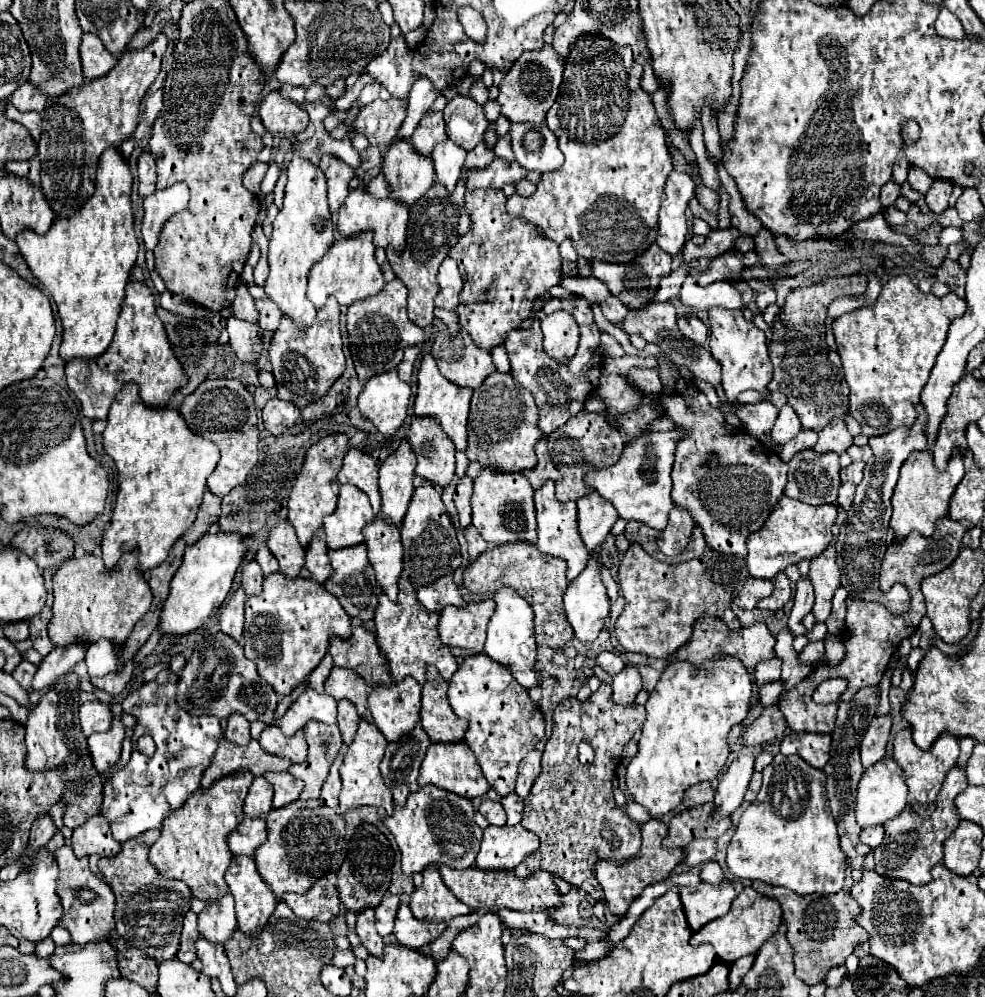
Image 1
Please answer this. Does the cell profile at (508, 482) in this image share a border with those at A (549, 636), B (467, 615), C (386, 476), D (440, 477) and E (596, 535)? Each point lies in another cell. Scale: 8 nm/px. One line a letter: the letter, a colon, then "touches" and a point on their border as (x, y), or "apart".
A: touches (513, 543)
B: apart
C: apart
D: apart
E: apart

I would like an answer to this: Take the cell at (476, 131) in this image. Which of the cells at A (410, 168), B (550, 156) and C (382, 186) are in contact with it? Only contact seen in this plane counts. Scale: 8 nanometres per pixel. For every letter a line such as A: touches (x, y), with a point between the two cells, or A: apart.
A: apart
B: apart
C: apart

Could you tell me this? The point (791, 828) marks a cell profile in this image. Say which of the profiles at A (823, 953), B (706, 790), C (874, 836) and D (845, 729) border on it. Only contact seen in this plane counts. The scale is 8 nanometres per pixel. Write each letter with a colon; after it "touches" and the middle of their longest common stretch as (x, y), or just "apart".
A: touches (794, 891)
B: apart
C: apart
D: touches (832, 815)

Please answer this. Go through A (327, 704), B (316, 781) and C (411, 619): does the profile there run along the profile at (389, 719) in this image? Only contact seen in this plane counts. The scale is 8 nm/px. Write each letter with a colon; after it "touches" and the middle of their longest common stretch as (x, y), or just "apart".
A: apart
B: apart
C: touches (410, 676)

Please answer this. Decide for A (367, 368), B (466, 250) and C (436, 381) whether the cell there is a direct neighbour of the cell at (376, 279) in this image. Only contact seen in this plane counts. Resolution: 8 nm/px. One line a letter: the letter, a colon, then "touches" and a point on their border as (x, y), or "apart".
A: touches (367, 297)
B: apart
C: apart

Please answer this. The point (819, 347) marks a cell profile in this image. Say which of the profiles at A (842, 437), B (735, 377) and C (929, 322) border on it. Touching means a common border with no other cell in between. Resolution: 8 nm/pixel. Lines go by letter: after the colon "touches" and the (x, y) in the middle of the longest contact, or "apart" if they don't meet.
A: touches (831, 420)
B: touches (772, 366)
C: touches (849, 391)

